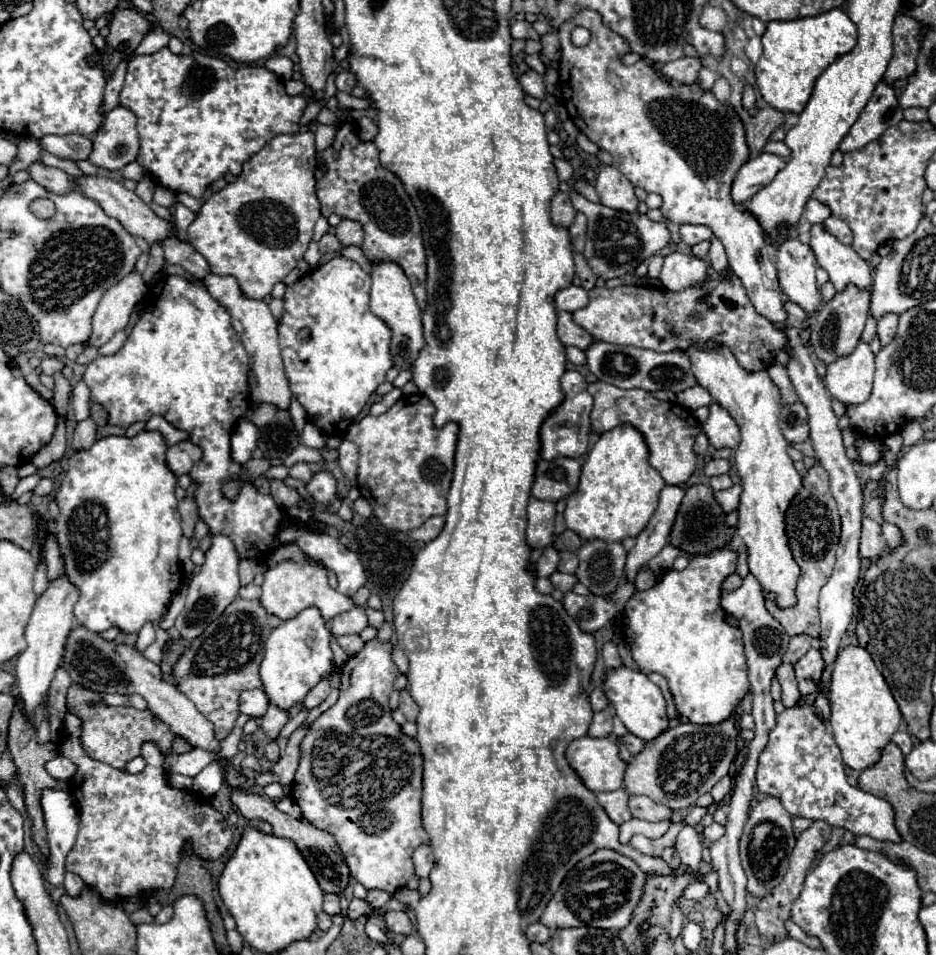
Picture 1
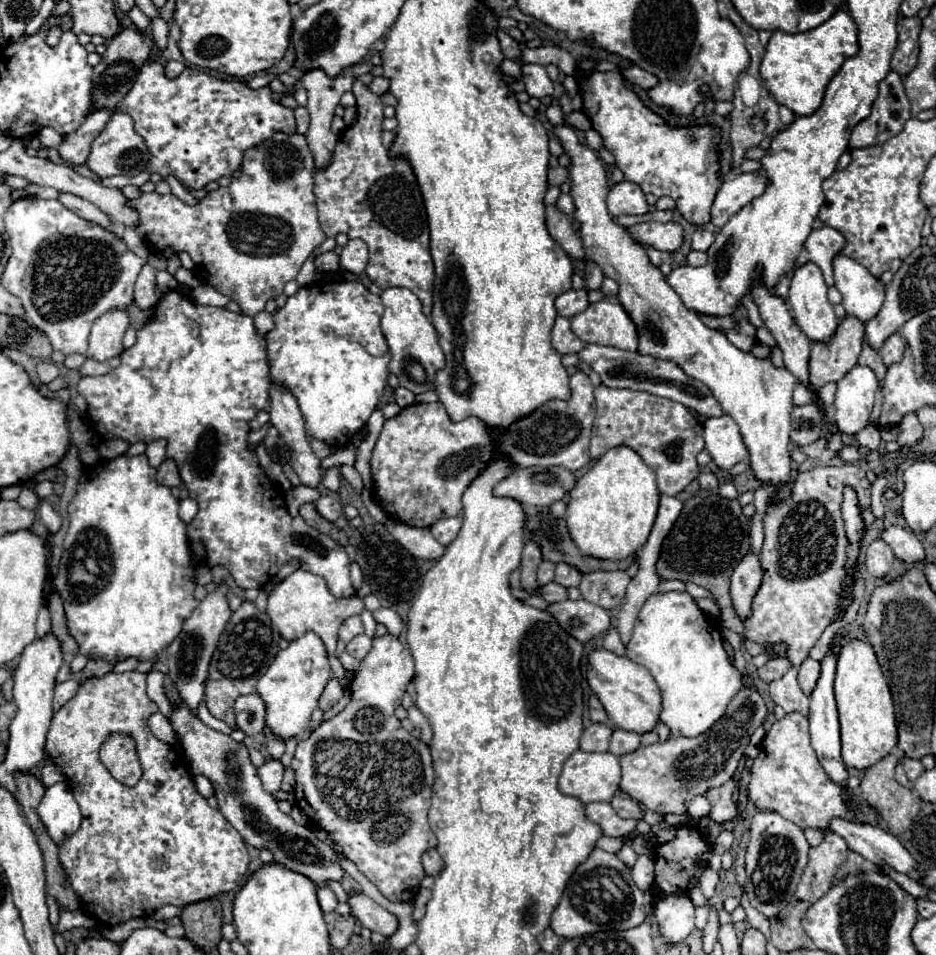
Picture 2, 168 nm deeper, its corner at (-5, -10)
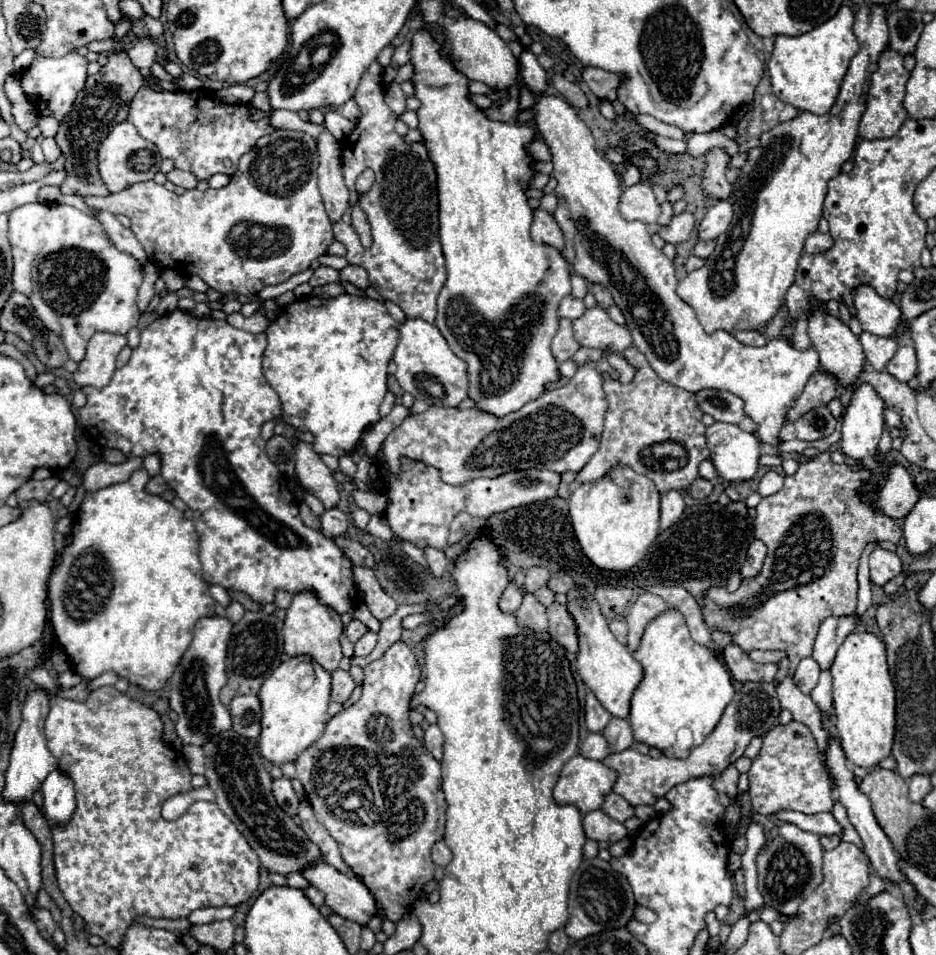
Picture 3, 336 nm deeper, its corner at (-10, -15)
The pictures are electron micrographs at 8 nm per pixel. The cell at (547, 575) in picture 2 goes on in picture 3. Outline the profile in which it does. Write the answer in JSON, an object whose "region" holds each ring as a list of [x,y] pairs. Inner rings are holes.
{"region":[[[529,568],[529,570],[527,570],[527,578],[525,578],[525,586],[523,586],[523,590],[527,590],[527,592],[535,592],[535,590],[547,586],[549,576],[551,576],[551,574],[549,574],[547,568]]]}

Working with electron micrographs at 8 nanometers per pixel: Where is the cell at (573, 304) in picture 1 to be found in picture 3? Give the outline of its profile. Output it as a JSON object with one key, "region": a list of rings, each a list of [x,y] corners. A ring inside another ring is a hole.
{"region":[[[565,296],[559,304],[559,316],[561,318],[569,318],[569,320],[575,320],[579,316],[583,316],[585,312],[585,304],[583,300],[579,298],[573,298],[573,296]]]}

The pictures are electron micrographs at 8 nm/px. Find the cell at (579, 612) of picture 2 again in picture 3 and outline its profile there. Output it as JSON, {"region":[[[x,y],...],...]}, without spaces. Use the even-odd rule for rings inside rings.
{"region":[[[551,604],[547,608],[547,616],[549,616],[549,632],[551,636],[569,652],[569,654],[577,654],[579,650],[579,640],[577,640],[577,624],[573,620],[573,616],[569,614],[567,606],[563,604]]]}

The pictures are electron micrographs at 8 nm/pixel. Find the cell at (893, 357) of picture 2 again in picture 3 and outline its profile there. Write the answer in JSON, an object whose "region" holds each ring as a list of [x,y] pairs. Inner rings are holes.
{"region":[[[911,344],[899,346],[895,356],[889,360],[889,364],[885,366],[885,370],[895,376],[899,382],[909,382],[911,378],[915,378],[917,372],[917,358],[915,358],[915,348]]]}

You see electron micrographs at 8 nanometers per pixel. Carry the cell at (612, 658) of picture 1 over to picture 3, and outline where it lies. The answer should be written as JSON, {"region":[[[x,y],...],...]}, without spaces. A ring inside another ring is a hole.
{"region":[[[613,620],[613,622],[609,624],[609,628],[611,628],[613,636],[625,646],[625,644],[627,644],[627,624],[625,624],[623,620]]]}

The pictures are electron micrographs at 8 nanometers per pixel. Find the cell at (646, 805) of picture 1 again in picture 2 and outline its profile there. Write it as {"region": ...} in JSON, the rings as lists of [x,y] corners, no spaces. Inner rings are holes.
{"region":[[[616,795],[616,797],[610,801],[610,805],[612,805],[614,811],[616,811],[620,817],[624,817],[624,819],[636,819],[636,821],[642,819],[642,811],[640,811],[638,803],[632,801],[632,799],[628,799],[628,797]]]}

